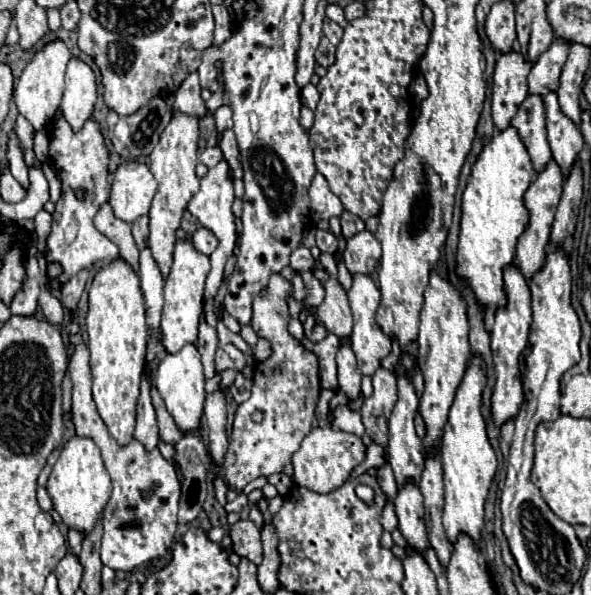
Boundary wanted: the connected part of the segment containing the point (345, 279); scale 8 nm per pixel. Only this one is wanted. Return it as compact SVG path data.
M335 251L335 257L337 257L337 269L339 269L339 283L341 283L341 287L345 289L345 291L349 291L349 287L351 287L351 283L353 283L353 279L351 279L351 275L349 275L349 271L347 271L347 267L345 267L345 263L341 261L343 257L341 257L341 251Z

